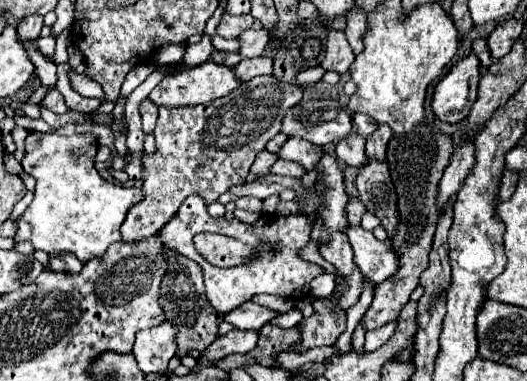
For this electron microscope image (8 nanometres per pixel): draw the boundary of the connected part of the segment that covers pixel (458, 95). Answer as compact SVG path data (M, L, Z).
M467 55L459 59L449 73L435 85L431 109L437 119L445 123L459 123L467 117L465 111L469 103L469 79L479 75L479 59L475 55Z

